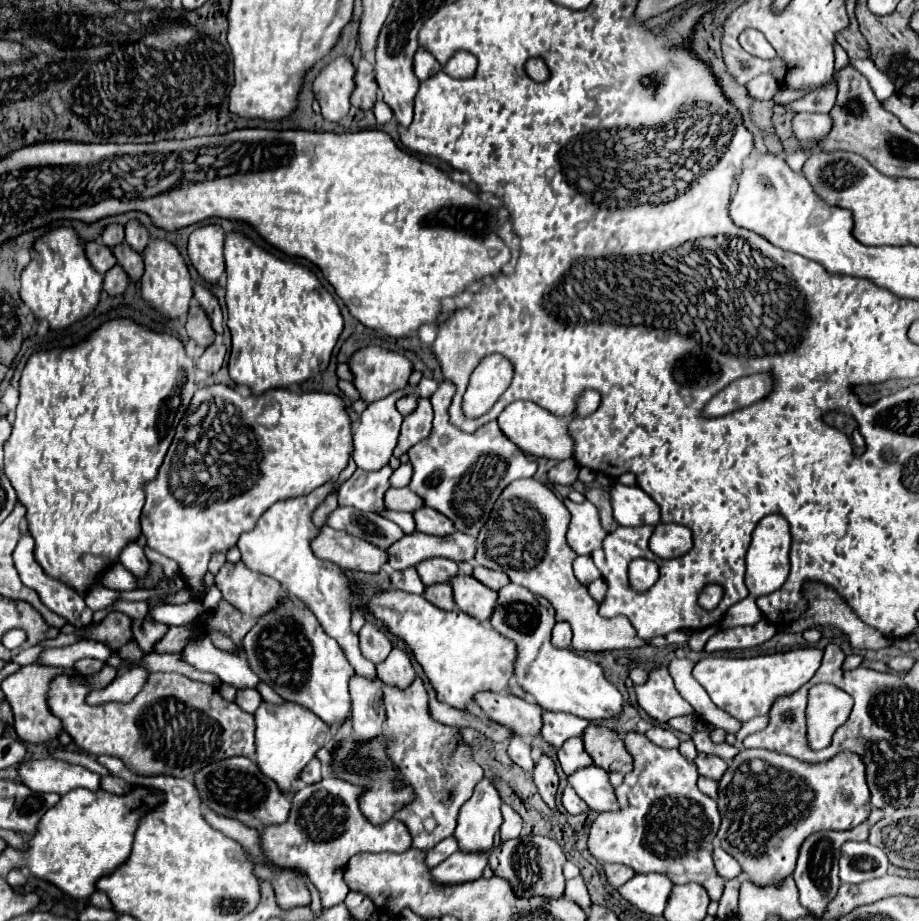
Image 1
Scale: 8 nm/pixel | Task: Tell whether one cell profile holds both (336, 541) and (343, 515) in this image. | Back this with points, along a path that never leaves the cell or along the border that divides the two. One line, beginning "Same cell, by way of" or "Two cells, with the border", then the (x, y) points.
Two cells, with the border (326, 526), (337, 531), (347, 532), (349, 535), (356, 536), (356, 538), (367, 540), (378, 548), (385, 549)

